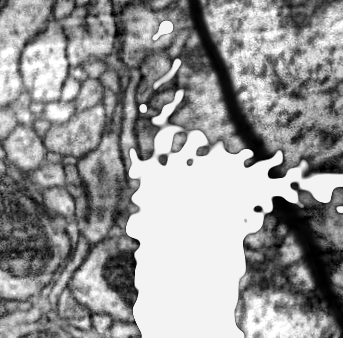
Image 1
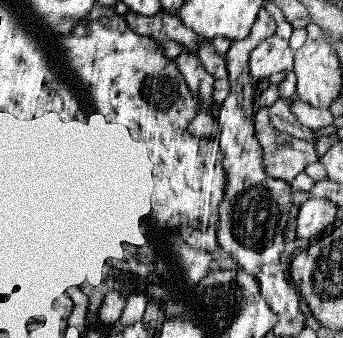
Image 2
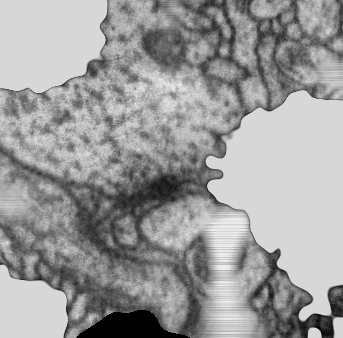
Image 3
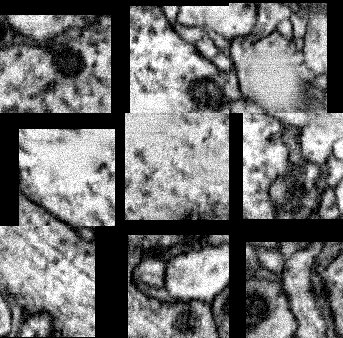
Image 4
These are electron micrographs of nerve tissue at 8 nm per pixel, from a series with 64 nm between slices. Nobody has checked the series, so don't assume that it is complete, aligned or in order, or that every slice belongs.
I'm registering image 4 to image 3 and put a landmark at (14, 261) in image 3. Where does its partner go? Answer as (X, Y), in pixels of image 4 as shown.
(8, 294)

